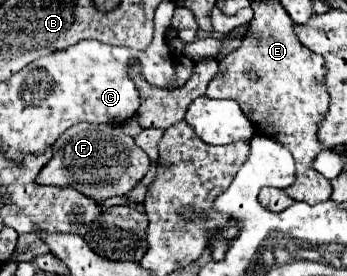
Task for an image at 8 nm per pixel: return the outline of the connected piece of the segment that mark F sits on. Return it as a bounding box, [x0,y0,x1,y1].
[37,124,151,202]

